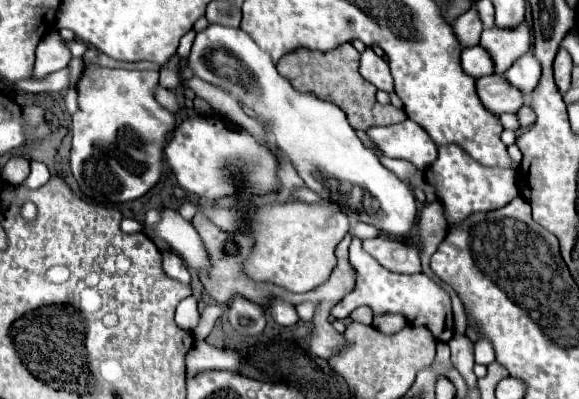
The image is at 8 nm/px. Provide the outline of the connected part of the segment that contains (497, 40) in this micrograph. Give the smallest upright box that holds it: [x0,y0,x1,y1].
[481,22,531,74]

